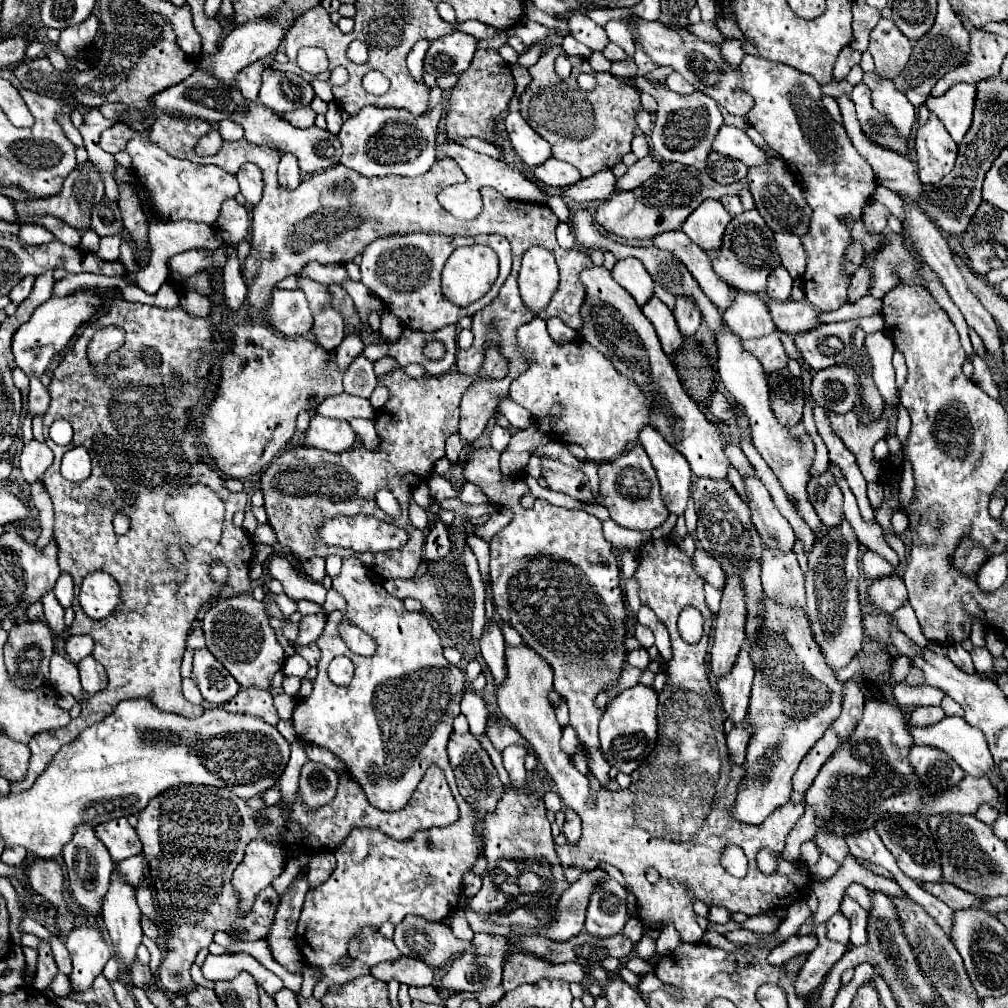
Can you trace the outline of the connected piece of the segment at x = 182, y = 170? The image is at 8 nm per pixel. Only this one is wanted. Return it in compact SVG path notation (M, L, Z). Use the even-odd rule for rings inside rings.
M135 132L125 148L133 160L131 168L137 174L139 182L151 192L153 204L157 206L161 222L177 222L177 220L193 220L205 222L209 226L215 224L219 208L225 200L235 198L239 192L237 178L213 164L195 164L191 160L179 160L167 154L163 148L151 142L151 132Z

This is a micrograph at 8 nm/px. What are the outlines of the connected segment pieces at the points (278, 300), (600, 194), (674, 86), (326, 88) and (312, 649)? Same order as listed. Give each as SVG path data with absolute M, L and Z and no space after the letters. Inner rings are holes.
M273 290L267 318L285 336L303 336L313 328L313 314L301 290Z
M611 170L595 172L589 178L583 178L569 188L557 188L561 196L567 196L575 202L591 202L591 200L607 200L611 192L615 192L615 176Z
M673 72L671 76L667 76L667 86L669 86L669 90L673 90L677 94L683 94L683 96L693 92L693 86L681 74L677 74L677 72Z
M313 80L311 82L311 86L313 86L313 90L315 90L315 94L321 98L321 100L325 100L325 102L331 102L333 100L333 94L331 94L331 84L329 82L321 82L321 80Z
M313 642L313 644L307 644L307 646L295 646L295 650L297 650L311 666L315 666L315 664L319 662L319 648L317 648L315 642Z

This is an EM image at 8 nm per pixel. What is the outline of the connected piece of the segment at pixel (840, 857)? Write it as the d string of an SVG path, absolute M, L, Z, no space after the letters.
M819 829L815 837L817 837L816 844L839 864L842 864L846 856L849 855L849 848L845 840L836 834Z

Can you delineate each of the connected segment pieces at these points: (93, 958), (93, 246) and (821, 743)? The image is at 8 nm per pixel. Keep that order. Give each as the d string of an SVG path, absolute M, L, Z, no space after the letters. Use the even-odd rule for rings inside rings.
M87 924L73 928L65 940L65 946L73 960L73 972L69 978L75 990L83 992L91 986L95 976L103 972L103 966L111 958L111 946L97 926Z
M87 230L87 232L83 232L83 238L81 238L81 246L83 246L83 250L87 250L87 252L97 252L97 248L99 248L99 236L97 236L97 232L93 232L93 230Z
M829 726L829 728L825 730L823 738L817 740L817 744L815 744L815 746L807 752L807 756L801 760L801 764L799 764L799 768L797 768L795 776L793 776L793 788L791 788L791 790L803 794L803 792L811 786L813 778L819 774L821 766L825 764L825 760L833 754L833 750L835 750L837 746L839 746L839 736L837 736L835 728Z

